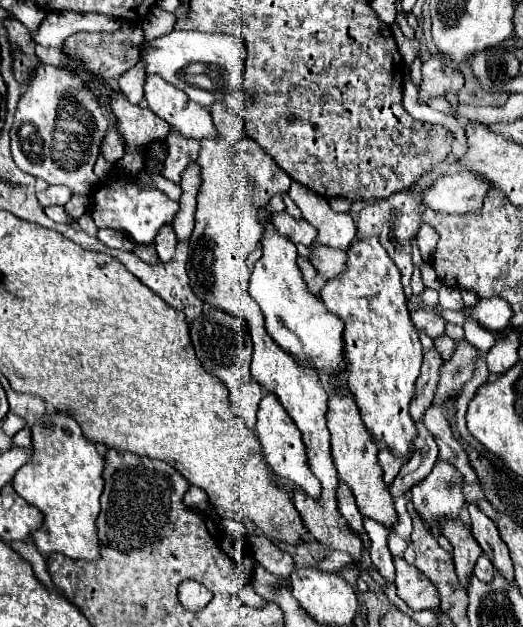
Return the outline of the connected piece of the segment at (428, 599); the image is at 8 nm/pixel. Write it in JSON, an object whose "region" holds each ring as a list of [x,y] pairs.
{"region":[[[394,559],[394,565],[396,565],[398,597],[406,601],[406,605],[412,611],[436,609],[440,605],[436,587],[422,575],[422,571],[408,565],[404,559]]]}

